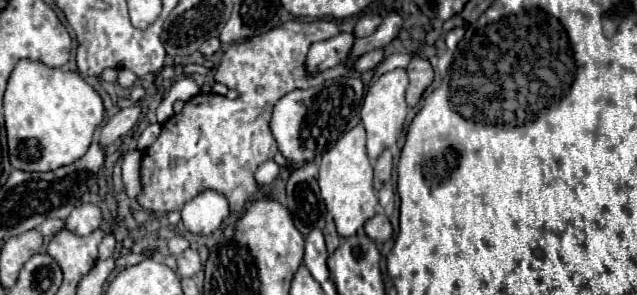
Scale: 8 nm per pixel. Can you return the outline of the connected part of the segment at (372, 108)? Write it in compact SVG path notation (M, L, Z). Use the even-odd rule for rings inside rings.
M394 69L394 71L388 71L388 73L380 75L374 81L374 85L366 91L360 117L362 117L362 123L364 123L366 133L368 133L368 157L370 157L370 163L376 163L378 155L384 149L392 147L398 141L398 135L402 133L406 111L408 111L408 105L404 101L406 87L408 87L406 69Z

